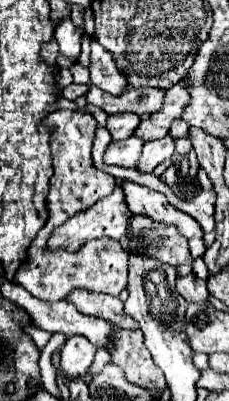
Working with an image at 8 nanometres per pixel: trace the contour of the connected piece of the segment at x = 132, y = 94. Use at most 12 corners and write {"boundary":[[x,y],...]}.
{"boundary":[[90,86],[86,98],[106,114],[152,114],[164,90],[130,88],[110,96]]}

